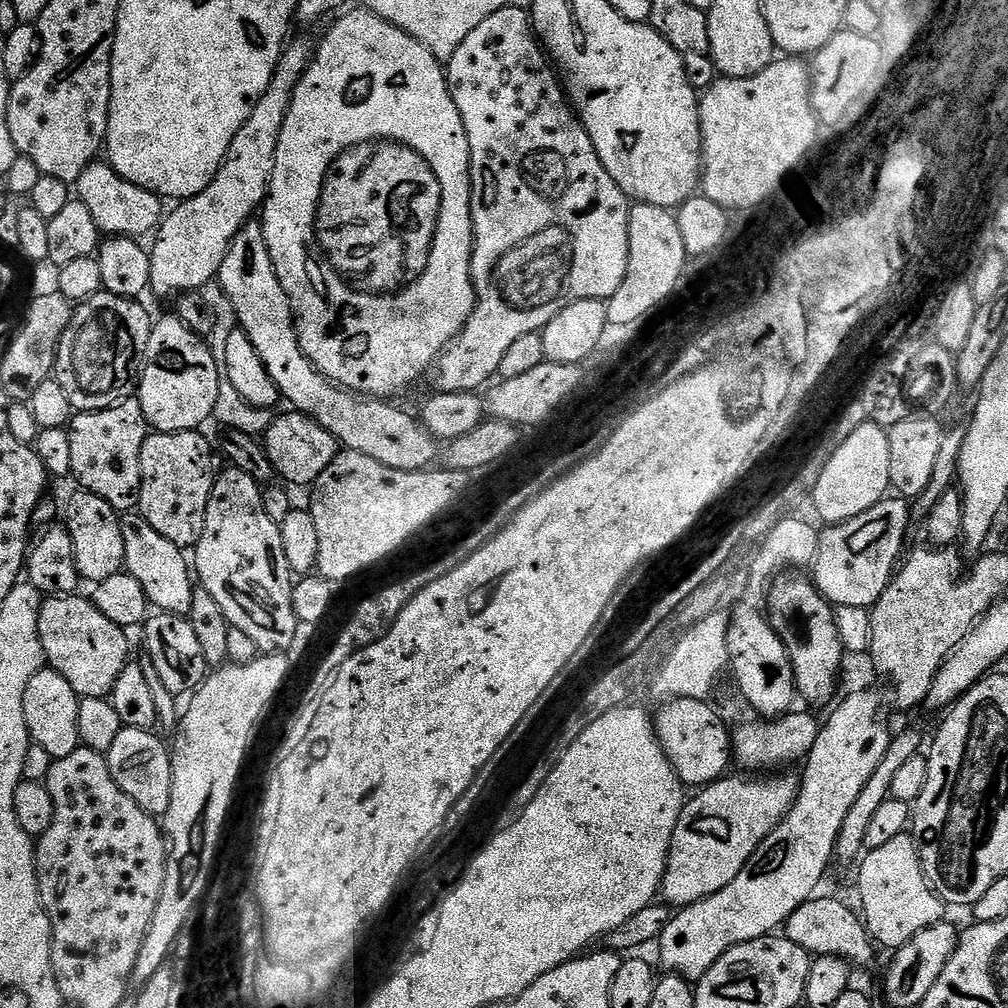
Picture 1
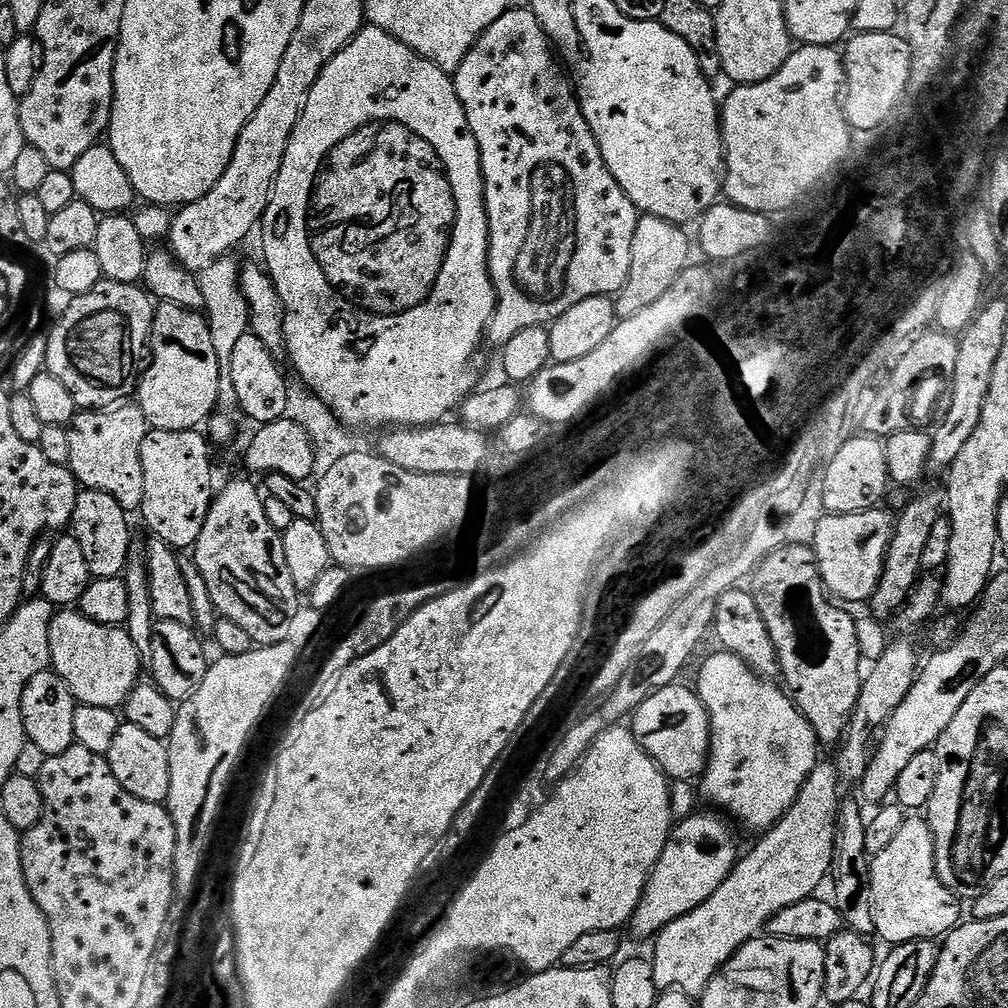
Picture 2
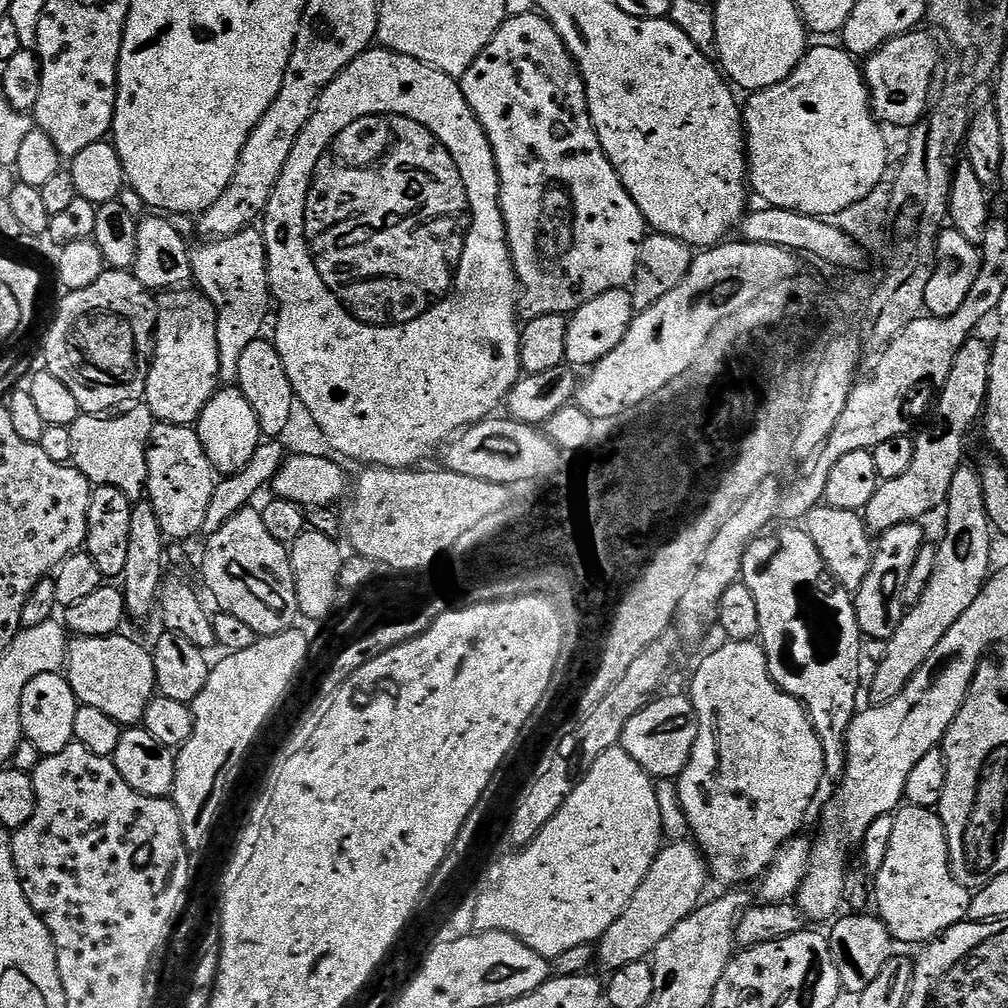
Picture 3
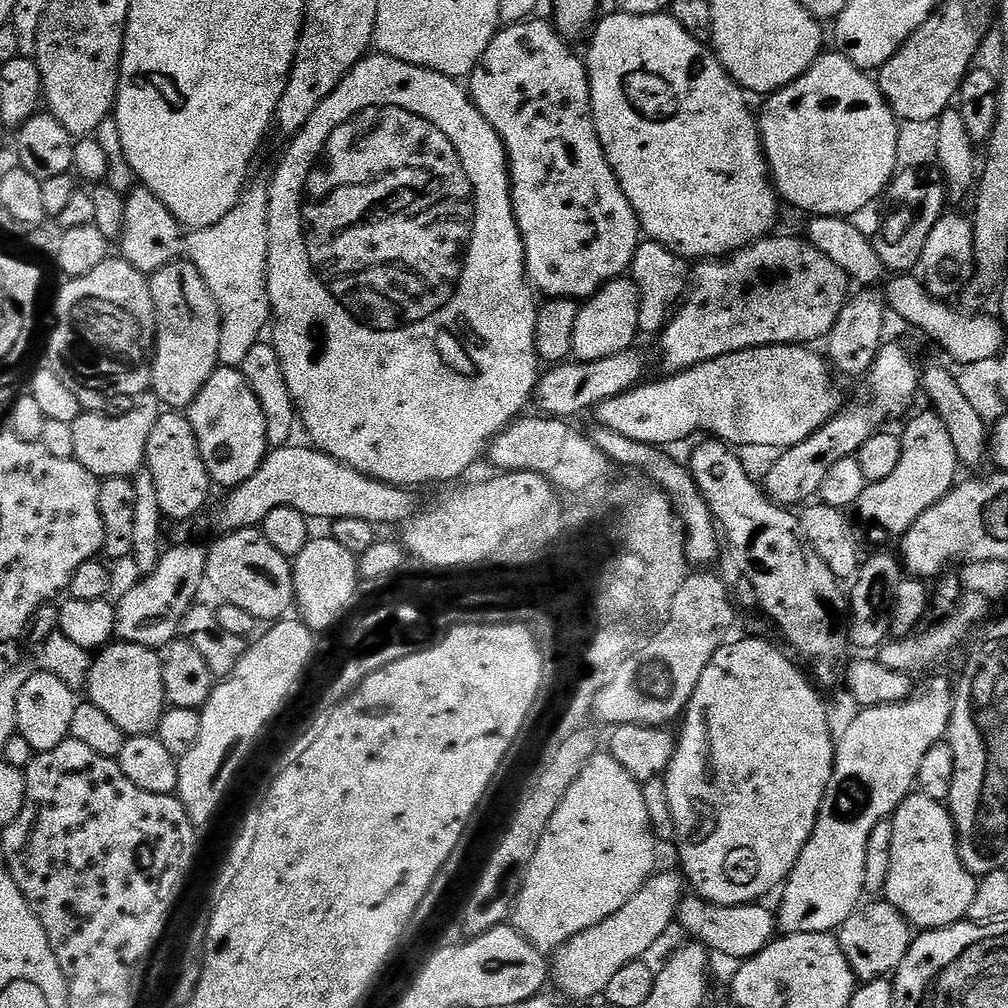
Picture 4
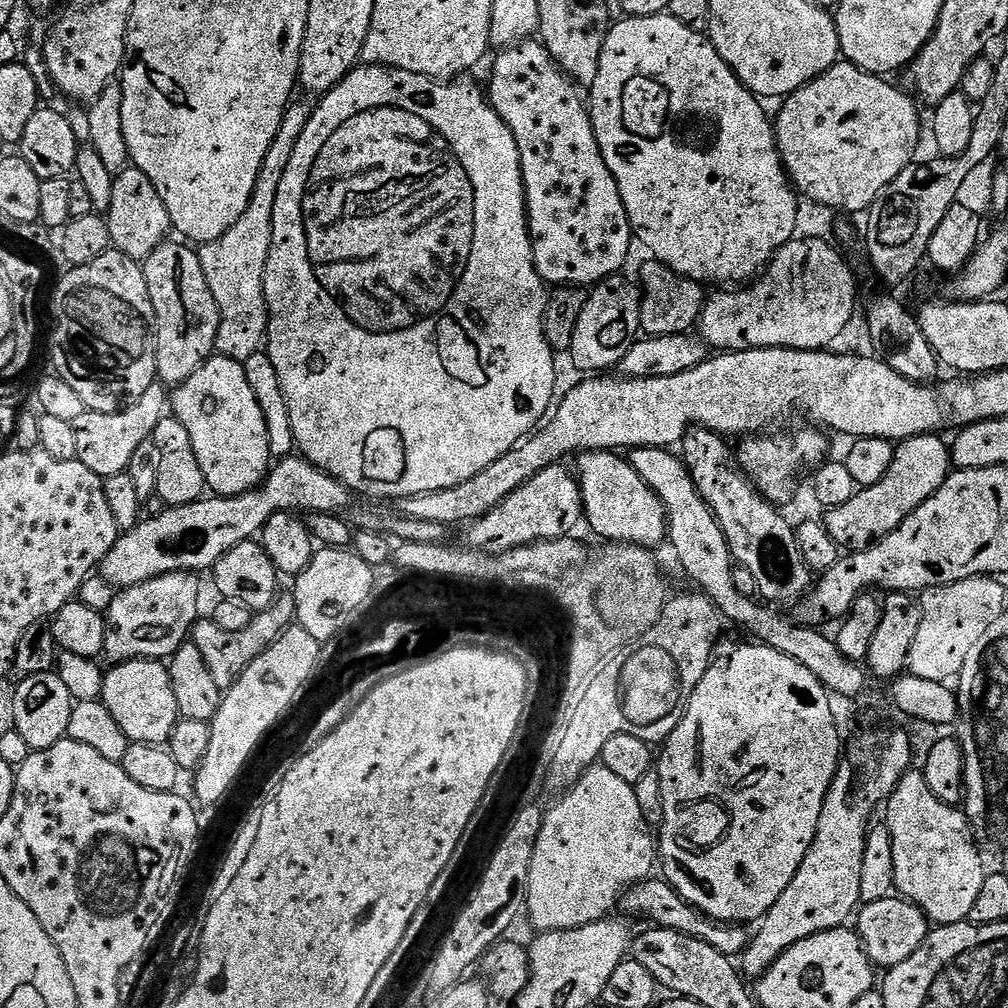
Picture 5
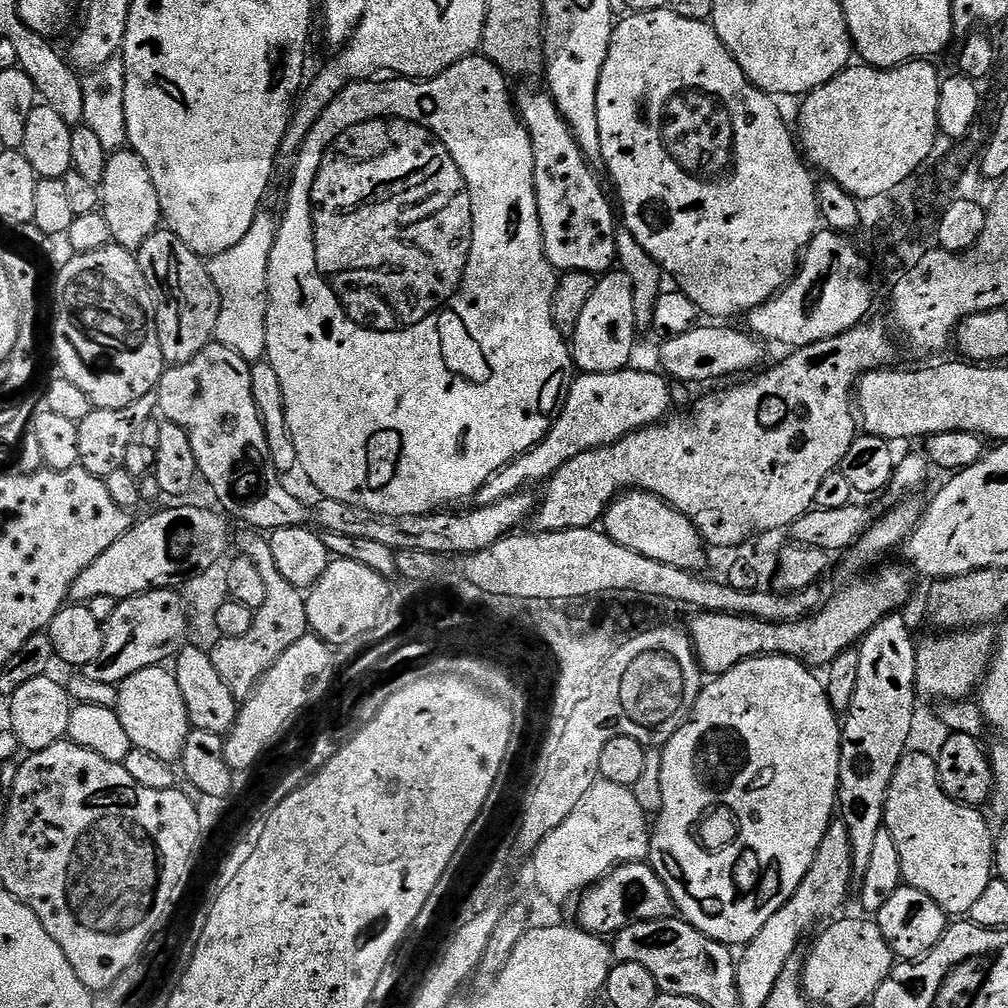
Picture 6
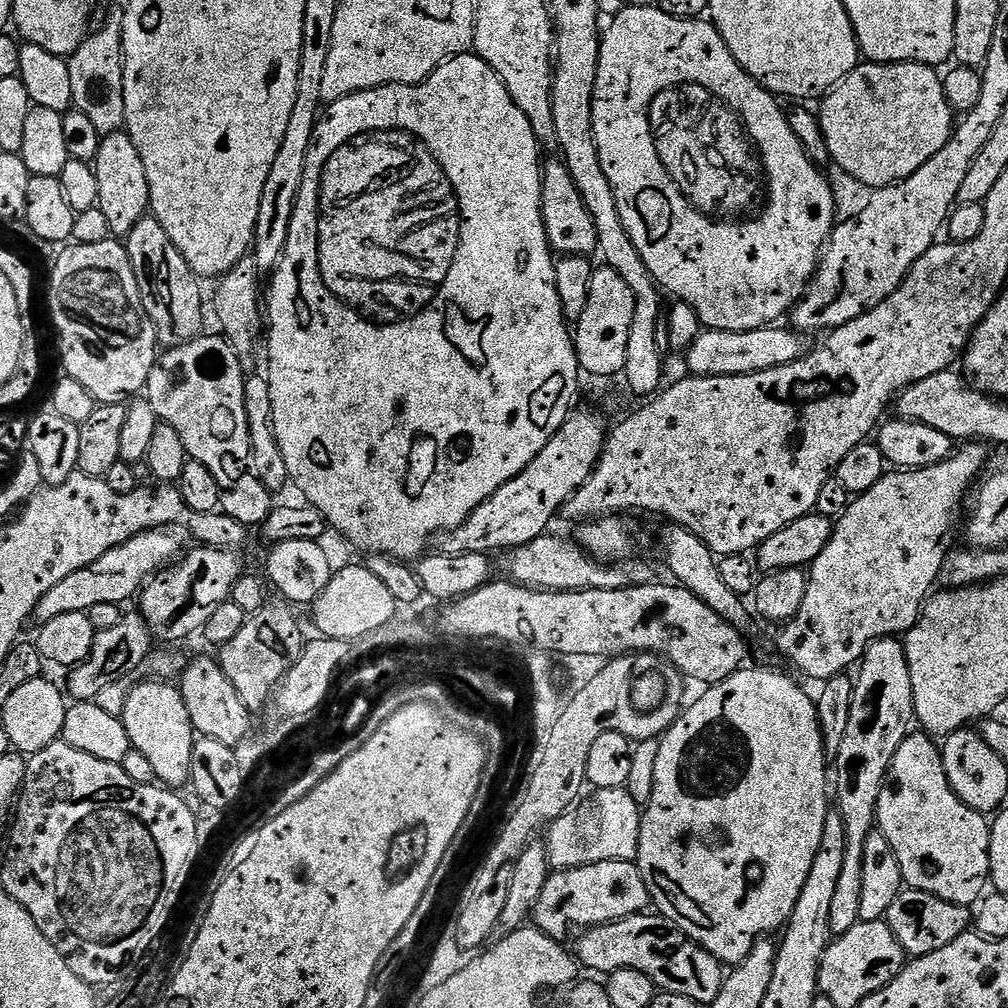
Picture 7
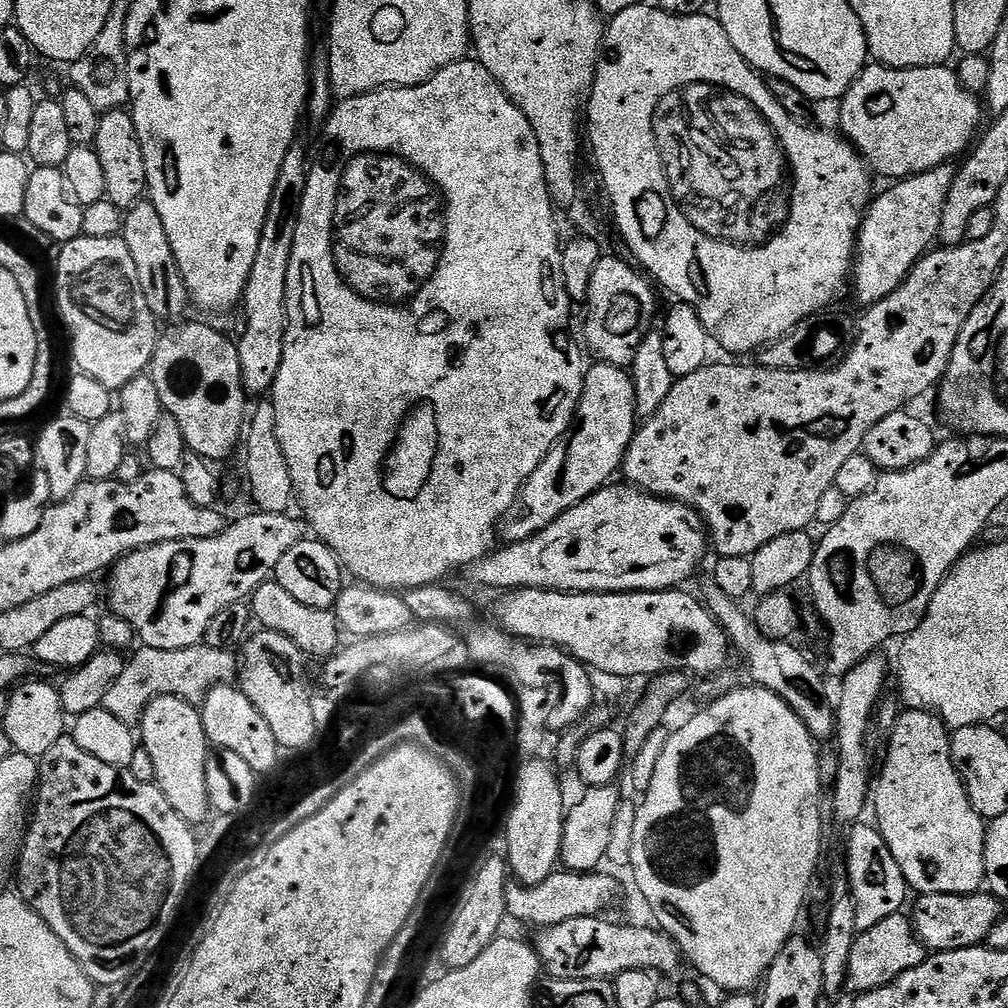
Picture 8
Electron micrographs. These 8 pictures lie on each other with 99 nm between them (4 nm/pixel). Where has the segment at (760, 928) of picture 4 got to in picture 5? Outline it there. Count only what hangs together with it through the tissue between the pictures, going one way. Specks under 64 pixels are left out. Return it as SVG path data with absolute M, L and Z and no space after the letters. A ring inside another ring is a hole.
M649 878L639 884L633 884L620 897L619 907L624 908L628 916L645 916L649 925L658 928L673 928L678 934L698 938L730 958L739 957L747 948L750 939L749 929L745 925L725 924L722 920L712 920L706 913L698 911L693 904L686 903L677 894L675 888L669 886L667 880L663 878Z

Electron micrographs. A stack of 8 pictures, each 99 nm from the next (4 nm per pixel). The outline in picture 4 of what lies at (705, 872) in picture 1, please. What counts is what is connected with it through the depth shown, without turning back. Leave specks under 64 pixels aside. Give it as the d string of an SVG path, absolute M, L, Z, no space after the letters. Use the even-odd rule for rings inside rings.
M657 871L644 883L642 890L638 890L638 894L634 894L634 898L630 898L622 910L618 910L618 914L598 922L598 926L590 926L590 930L565 942L550 964L554 984L556 980L557 986L576 1000L603 997L614 974L618 974L618 970L630 962L644 960L647 952L667 934L668 927L673 927L676 910L685 895L686 881L679 871Z

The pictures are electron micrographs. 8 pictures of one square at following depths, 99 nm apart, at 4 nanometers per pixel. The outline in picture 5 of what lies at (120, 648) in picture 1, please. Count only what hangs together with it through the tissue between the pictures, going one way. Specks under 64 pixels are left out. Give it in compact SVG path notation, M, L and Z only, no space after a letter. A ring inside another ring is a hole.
M138 659L113 664L104 672L100 700L122 726L122 734L133 744L167 745L174 726L181 720L168 665L163 659Z

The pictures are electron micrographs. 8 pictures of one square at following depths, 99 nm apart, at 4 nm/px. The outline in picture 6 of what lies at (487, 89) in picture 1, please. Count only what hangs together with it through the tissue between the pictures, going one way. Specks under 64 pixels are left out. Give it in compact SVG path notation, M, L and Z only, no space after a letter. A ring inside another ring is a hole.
M524 88L521 90L520 93L518 91L515 93L514 103L515 103L517 112L520 113L520 121L523 122L523 124L526 126L526 130L530 134L530 146L534 150L534 190L536 191L536 201L538 202L538 218L540 219L540 229L542 230L542 242L544 243L544 253L546 254L546 258L548 259L548 261L550 261L553 268L559 270L561 273L565 273L565 272L590 272L593 274L603 274L603 273L609 271L609 269L611 269L613 267L613 265L616 264L616 234L618 231L618 212L617 212L617 209L614 207L613 201L610 199L610 196L609 196L610 201L608 201L608 196L606 193L604 193L604 188L602 185L600 185L599 178L596 177L599 175L597 175L597 173L594 171L594 169L592 169L591 166L588 165L588 160L585 159L582 152L580 150L578 150L578 142L574 142L574 134L570 130L570 126L566 126L566 122L562 118L562 114L558 114L558 106L556 105L556 103L554 103L554 101L552 101L552 97L548 95L547 91L540 89L540 92L539 92L539 90L536 88Z

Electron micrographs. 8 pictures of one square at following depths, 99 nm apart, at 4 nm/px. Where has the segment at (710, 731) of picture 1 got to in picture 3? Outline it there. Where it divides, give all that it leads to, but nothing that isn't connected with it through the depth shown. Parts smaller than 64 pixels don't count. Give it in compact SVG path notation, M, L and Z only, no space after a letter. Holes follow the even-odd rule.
M687 695L663 696L653 699L642 710L638 710L638 714L630 718L630 722L626 722L626 730L622 730L619 743L619 747L624 748L626 754L630 754L630 758L634 758L634 762L638 762L638 766L642 766L642 770L656 780L679 778L690 762L690 754L698 738L698 718L691 699Z

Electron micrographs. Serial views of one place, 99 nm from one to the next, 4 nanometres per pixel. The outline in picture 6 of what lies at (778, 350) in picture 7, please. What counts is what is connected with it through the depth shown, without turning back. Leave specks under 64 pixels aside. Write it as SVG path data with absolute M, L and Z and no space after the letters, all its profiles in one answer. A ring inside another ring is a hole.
M703 326L691 328L686 334L669 336L663 343L660 348L659 367L673 381L681 380L684 384L692 384L695 380L720 380L723 376L736 376L739 372L750 371L751 368L759 369L766 348L765 341L747 330L739 332L736 328L703 328Z

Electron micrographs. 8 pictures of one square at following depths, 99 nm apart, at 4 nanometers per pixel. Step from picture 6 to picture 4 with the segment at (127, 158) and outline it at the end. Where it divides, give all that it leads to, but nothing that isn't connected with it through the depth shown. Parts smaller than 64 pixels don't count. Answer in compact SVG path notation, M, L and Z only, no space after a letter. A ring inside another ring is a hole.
M136 186L124 196L124 215L120 226L119 255L134 270L151 274L167 264L175 264L182 256L182 225L166 210L166 206L149 188Z

